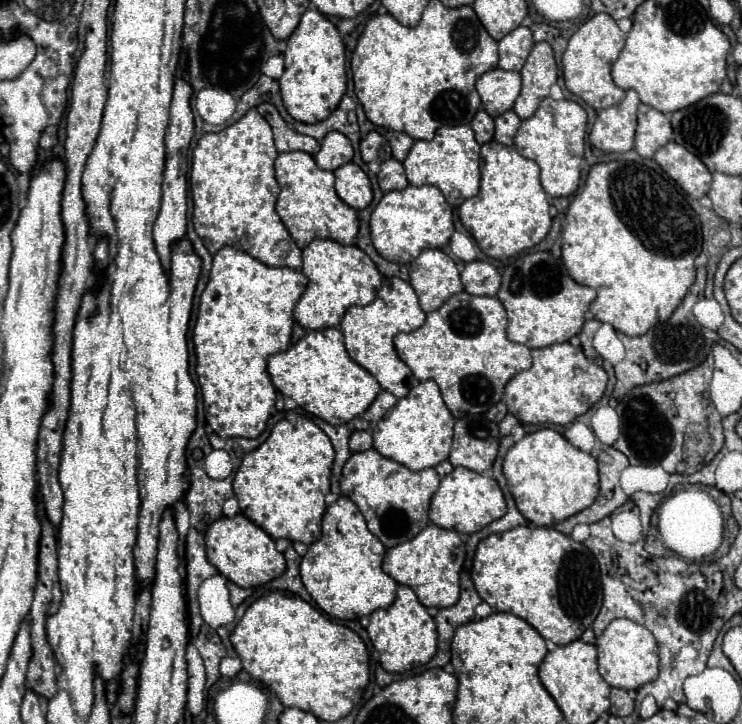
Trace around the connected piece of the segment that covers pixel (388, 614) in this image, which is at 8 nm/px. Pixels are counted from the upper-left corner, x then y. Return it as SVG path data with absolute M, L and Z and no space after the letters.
M398 586L396 600L390 608L374 610L366 628L372 646L380 654L380 664L386 672L405 673L428 664L436 654L436 624L434 618L408 586Z

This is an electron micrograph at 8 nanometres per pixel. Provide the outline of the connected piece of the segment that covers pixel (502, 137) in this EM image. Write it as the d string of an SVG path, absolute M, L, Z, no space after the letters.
M514 110L504 112L504 116L498 116L496 118L494 140L500 142L500 144L504 144L504 146L512 146L518 126L520 126L520 118L514 114Z

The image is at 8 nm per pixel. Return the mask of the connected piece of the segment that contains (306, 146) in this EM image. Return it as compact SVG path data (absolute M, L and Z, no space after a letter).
M264 102L258 106L258 112L268 120L268 124L272 126L274 132L274 144L278 152L290 152L290 150L302 150L308 154L316 154L318 152L318 142L310 136L302 136L296 130L288 128L284 118L278 114L276 106L272 106L270 102Z

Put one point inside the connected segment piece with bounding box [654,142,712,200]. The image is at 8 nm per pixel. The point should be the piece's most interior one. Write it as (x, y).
(683, 167)

